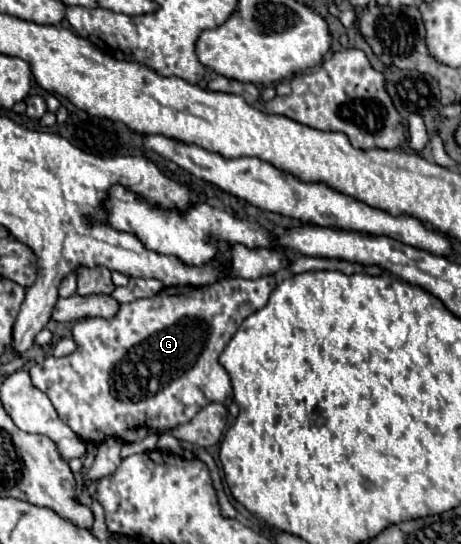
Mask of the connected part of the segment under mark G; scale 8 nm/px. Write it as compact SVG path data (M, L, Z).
M262 276L262 278L256 278L256 280L224 278L224 280L218 280L212 286L202 286L202 288L196 288L196 286L180 286L180 288L178 286L170 286L170 288L164 288L162 292L158 292L152 298L144 298L144 300L134 300L130 304L122 304L112 318L82 318L82 320L76 320L76 324L72 326L72 340L76 342L76 350L70 356L64 356L64 358L48 356L42 364L34 362L34 368L30 364L32 384L36 384L36 388L40 388L42 392L48 394L48 398L52 400L52 404L54 404L54 408L58 412L58 416L62 418L62 422L68 424L86 442L102 442L102 440L106 440L110 436L116 436L116 438L120 438L124 442L140 442L152 432L162 432L166 428L174 428L178 424L186 424L198 414L200 408L208 406L210 402L224 402L232 394L230 376L220 366L218 356L222 354L222 350L226 348L230 338L236 334L236 330L240 328L242 320L246 316L250 316L252 312L260 310L268 302L268 296L274 290L274 286L276 286L276 278L274 276Z

